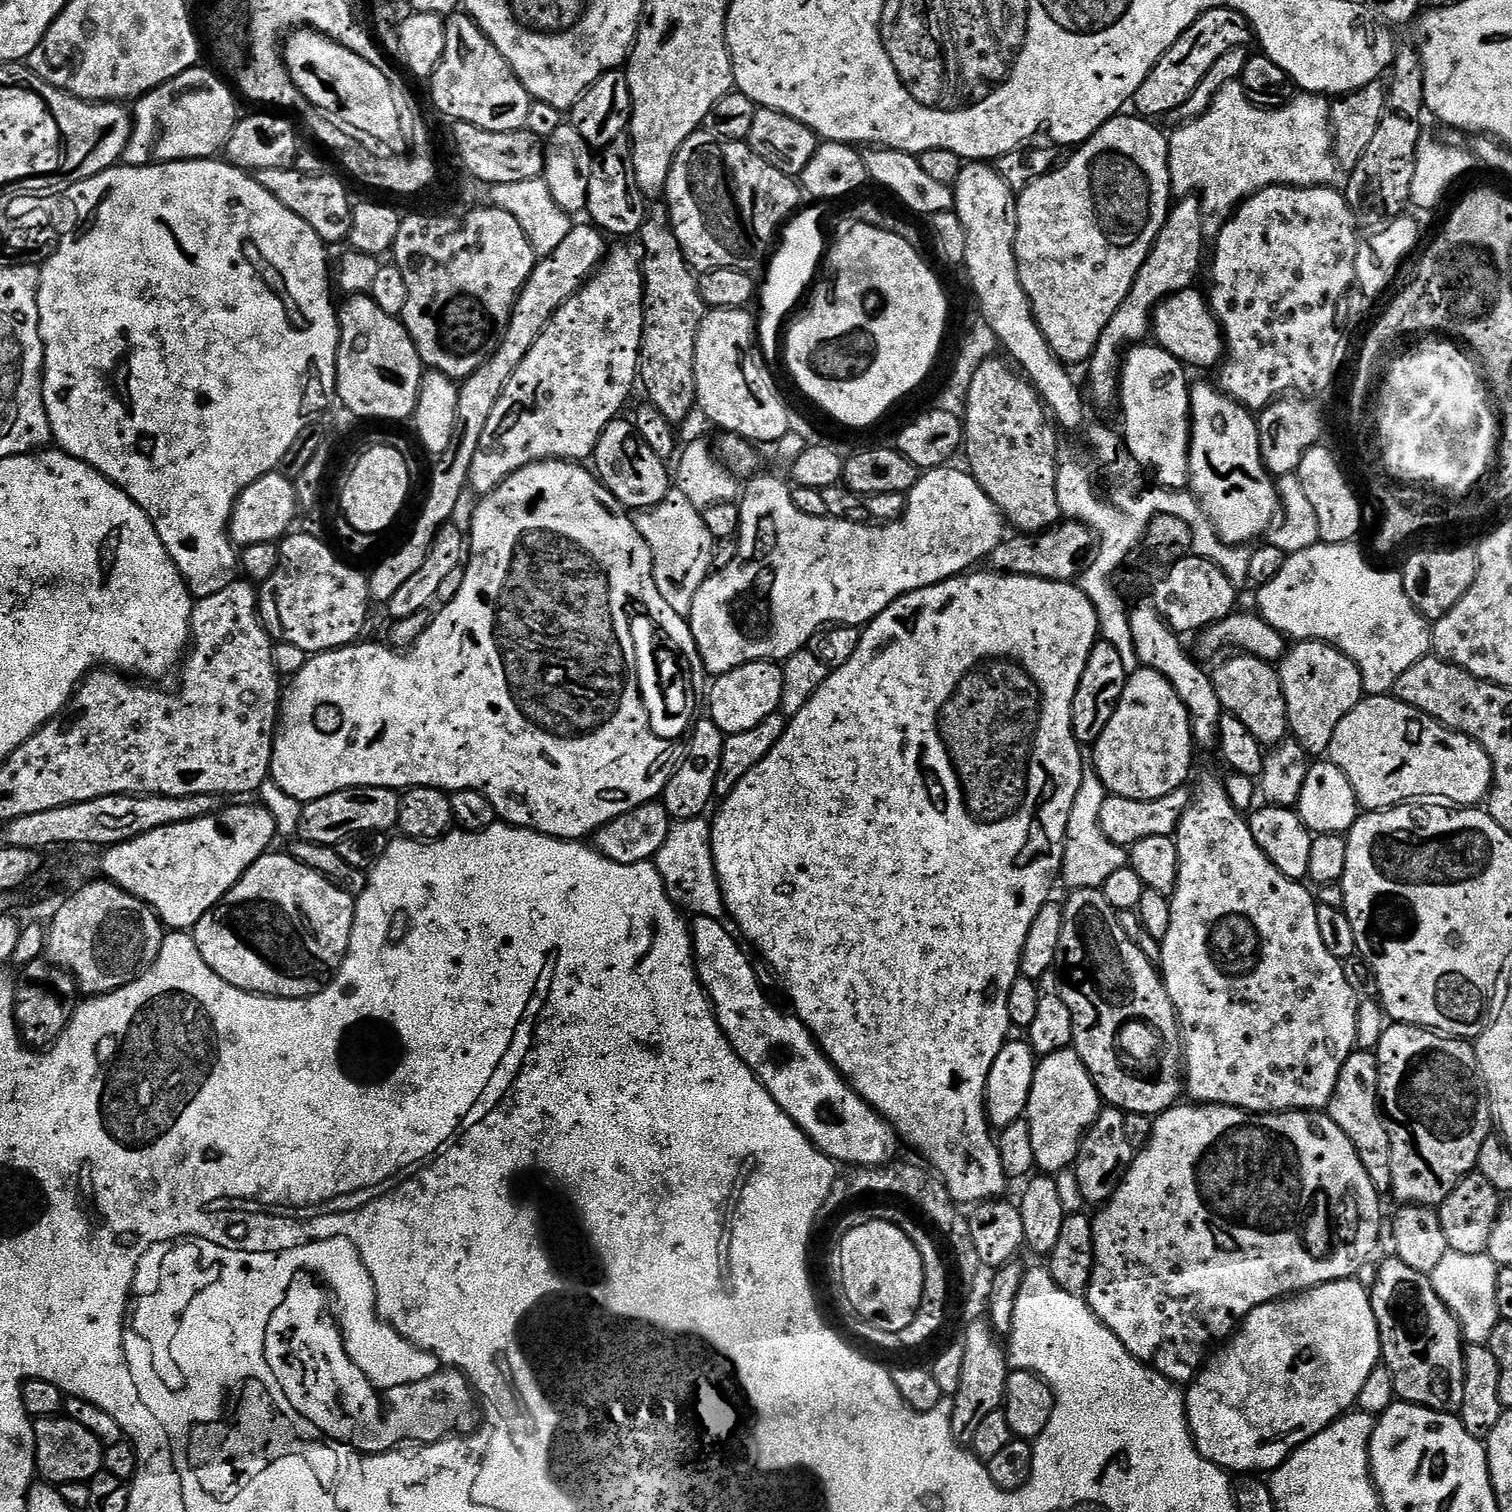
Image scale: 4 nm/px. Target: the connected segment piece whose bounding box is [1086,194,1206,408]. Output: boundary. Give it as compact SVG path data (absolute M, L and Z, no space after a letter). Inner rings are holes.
M1199 195L1181 196L1168 209L1168 217L1146 258L1126 302L1118 306L1114 318L1106 322L1106 330L1098 338L1092 356L1086 361L1088 368L1087 395L1100 408L1108 408L1117 403L1120 386L1122 357L1131 345L1138 345L1149 339L1152 330L1152 313L1167 296L1193 287L1197 283L1196 275L1200 272L1200 259L1204 256L1204 232L1206 216L1202 211Z

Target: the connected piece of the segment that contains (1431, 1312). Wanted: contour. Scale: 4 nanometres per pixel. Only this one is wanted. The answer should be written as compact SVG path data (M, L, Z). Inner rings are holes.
M1384 1258L1376 1269L1376 1280L1370 1286L1374 1318L1380 1335L1380 1359L1390 1370L1397 1397L1405 1404L1416 1404L1435 1412L1459 1413L1464 1393L1464 1350L1460 1321L1434 1290L1429 1273L1410 1270L1406 1262Z

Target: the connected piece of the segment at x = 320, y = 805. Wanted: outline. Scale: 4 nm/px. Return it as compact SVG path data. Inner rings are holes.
M347 788L326 798L309 800L301 810L299 835L315 844L336 845L347 836L384 834L398 825L401 793L394 788Z

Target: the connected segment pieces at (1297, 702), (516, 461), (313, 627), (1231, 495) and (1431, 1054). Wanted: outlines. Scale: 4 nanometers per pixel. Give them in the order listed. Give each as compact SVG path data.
M1301 640L1293 643L1278 661L1278 671L1282 682L1282 694L1286 698L1286 714L1291 739L1303 746L1309 757L1320 758L1325 755L1334 738L1334 730L1338 730L1338 722L1354 710L1366 693L1362 686L1362 674L1358 666L1346 654L1339 652L1333 644L1323 644L1320 640Z
M616 242L607 249L606 255L599 268L592 273L591 277L584 281L580 291L566 301L556 313L550 318L550 322L542 330L542 334L530 346L526 358L514 370L510 382L502 390L498 402L494 406L490 418L486 418L486 430L482 430L482 442L478 442L478 450L474 450L474 462L470 462L470 474L468 475L467 487L476 493L477 497L488 495L495 490L499 484L506 482L510 474L522 470L528 464L537 464L540 460L571 460L573 462L584 462L584 459L591 457L596 451L596 443L606 430L606 426L621 415L624 403L628 400L628 395L638 384L638 369L640 366L640 343L642 342L642 326L644 325L644 261L639 247L627 248L627 243Z
M293 531L279 541L278 570L258 592L260 620L269 634L280 623L280 640L290 642L310 654L347 648L361 639L360 631L368 620L368 577L343 564L316 536Z
M1215 383L1191 385L1191 436L1189 438L1190 491L1199 499L1216 533L1226 544L1247 545L1248 540L1260 536L1273 527L1281 511L1277 481L1260 459L1260 425L1249 409L1243 408L1221 392Z
M1395 1022L1389 1023L1387 1027L1385 1027L1384 1033L1382 1034L1382 1038L1376 1044L1374 1049L1374 1055L1376 1061L1380 1064L1380 1081L1376 1083L1376 1096L1380 1099L1380 1117L1382 1118L1382 1122L1386 1126L1386 1134L1390 1134L1390 1146L1392 1147L1392 1190L1390 1193L1391 1199L1394 1198L1401 1205L1407 1206L1409 1204L1419 1204L1421 1206L1439 1206L1441 1202L1445 1200L1445 1198L1450 1195L1452 1191L1456 1189L1458 1186L1458 1182L1463 1180L1465 1176L1469 1175L1475 1169L1476 1163L1478 1162L1478 1150L1482 1150L1482 1142L1486 1142L1486 1138L1493 1131L1494 1121L1492 1119L1492 1105L1488 1103L1488 1097L1486 1095L1486 1089L1484 1087L1484 1082L1480 1078L1480 1067L1478 1066L1478 1062L1476 1061L1476 1049L1473 1047L1471 1043L1467 1039L1464 1038L1453 1038L1450 1036L1445 1036L1438 1032L1433 1032L1427 1028L1421 1028L1414 1024L1397 1024Z

